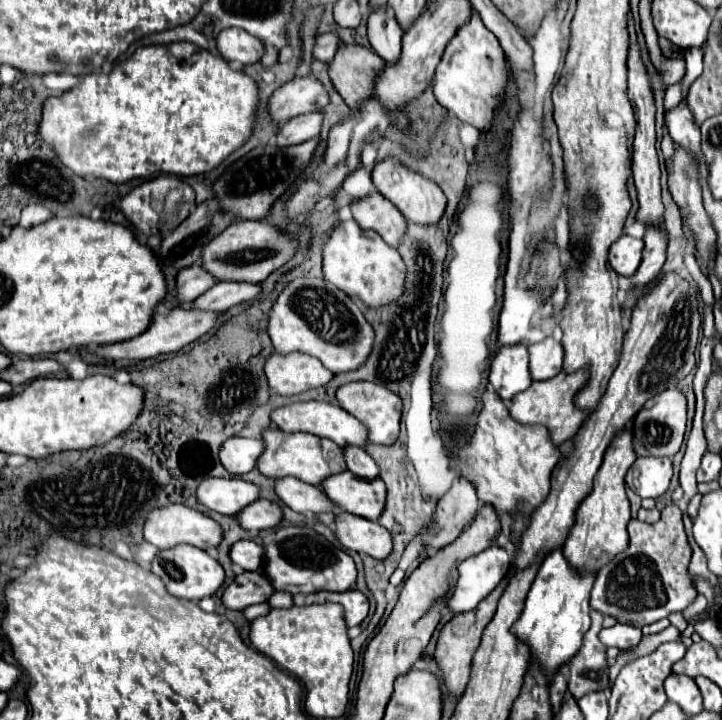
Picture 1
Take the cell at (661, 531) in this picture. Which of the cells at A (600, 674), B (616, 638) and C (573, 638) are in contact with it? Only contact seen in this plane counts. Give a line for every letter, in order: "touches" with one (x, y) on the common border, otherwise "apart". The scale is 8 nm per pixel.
A: touches (598, 612)
B: touches (629, 624)
C: touches (591, 589)

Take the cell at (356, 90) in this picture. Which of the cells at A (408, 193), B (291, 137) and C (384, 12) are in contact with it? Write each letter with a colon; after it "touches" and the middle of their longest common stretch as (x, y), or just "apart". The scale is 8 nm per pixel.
A: apart
B: apart
C: touches (378, 53)

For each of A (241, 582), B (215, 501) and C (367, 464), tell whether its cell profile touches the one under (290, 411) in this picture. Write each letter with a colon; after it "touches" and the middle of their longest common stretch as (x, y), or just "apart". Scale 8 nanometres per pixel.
A: apart
B: apart
C: touches (352, 445)

